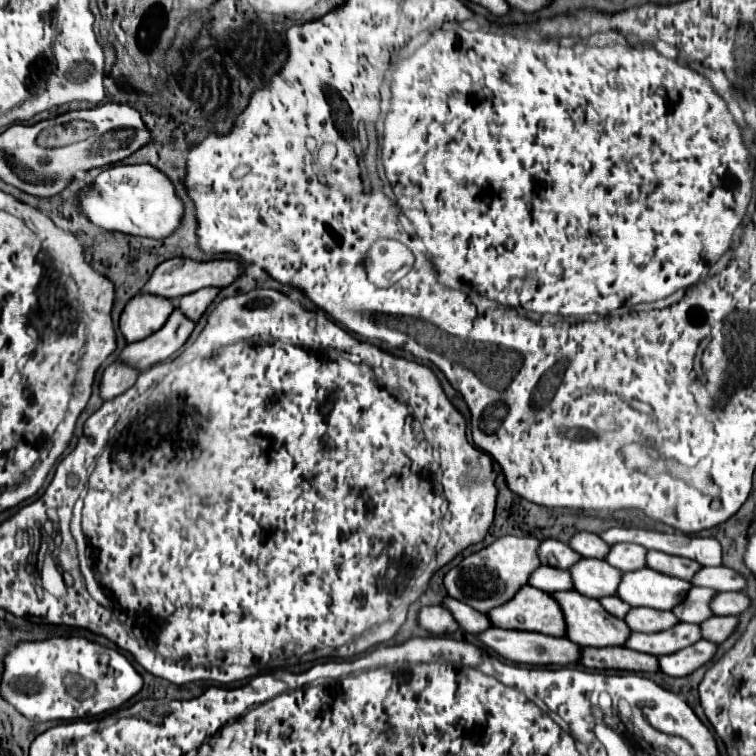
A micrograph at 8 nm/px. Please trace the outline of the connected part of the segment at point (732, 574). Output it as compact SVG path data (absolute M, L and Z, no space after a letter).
M724 565L718 567L702 567L694 573L690 579L694 587L710 587L714 591L742 591L744 589L744 577L736 573L734 569L728 569Z

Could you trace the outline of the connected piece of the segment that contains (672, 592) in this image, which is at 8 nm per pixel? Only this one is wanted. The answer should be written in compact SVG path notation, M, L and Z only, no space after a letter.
M642 567L638 571L622 573L616 595L630 607L652 607L670 611L674 605L678 605L678 601L686 597L688 589L688 581L668 577L650 567Z

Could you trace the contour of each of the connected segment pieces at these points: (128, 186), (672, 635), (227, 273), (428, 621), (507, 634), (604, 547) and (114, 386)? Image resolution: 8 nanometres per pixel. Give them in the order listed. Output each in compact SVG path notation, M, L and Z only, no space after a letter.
M112 165L102 169L90 187L76 193L76 209L100 229L150 239L168 237L180 225L184 211L170 179L152 165Z
M676 623L674 627L670 627L666 631L658 631L658 633L632 631L630 637L626 639L626 647L658 657L662 653L668 655L668 653L674 653L682 647L690 647L698 639L702 639L700 637L700 625Z
M176 257L176 259L168 259L164 263L160 263L152 277L148 279L148 283L142 287L142 293L150 293L150 295L160 295L160 297L166 297L166 299L178 299L182 295L188 295L188 293L194 293L198 289L204 289L204 287L226 287L230 285L238 275L242 273L242 267L236 263L236 261L208 261L208 263L196 263L192 259L182 259L182 257Z
M440 605L422 607L418 611L418 625L432 635L452 635L454 631L458 631L456 619Z
M490 627L482 633L476 635L488 649L498 653L500 657L514 661L514 663L524 663L524 665L568 665L578 661L578 645L570 643L566 637L550 637L542 633L532 633L532 631L512 631L512 629L500 629L500 627Z
M580 531L576 533L570 543L568 543L576 553L580 553L582 557L596 557L596 559L604 559L606 551L610 549L608 543L602 543L602 539L598 539L598 535L588 533L588 531Z
M112 363L104 369L100 379L100 399L110 401L118 395L122 395L126 389L130 389L138 379L136 371L130 371L130 367L118 367L118 363Z

